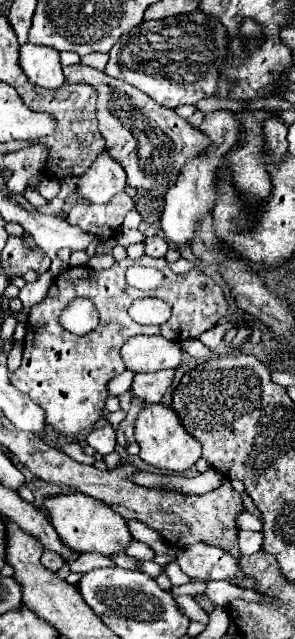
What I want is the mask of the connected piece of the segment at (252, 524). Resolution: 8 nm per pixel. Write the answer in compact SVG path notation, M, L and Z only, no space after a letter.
M242 512L238 518L240 518L238 520L240 530L258 530L258 532L262 530L262 522L256 516L252 516L250 512Z

